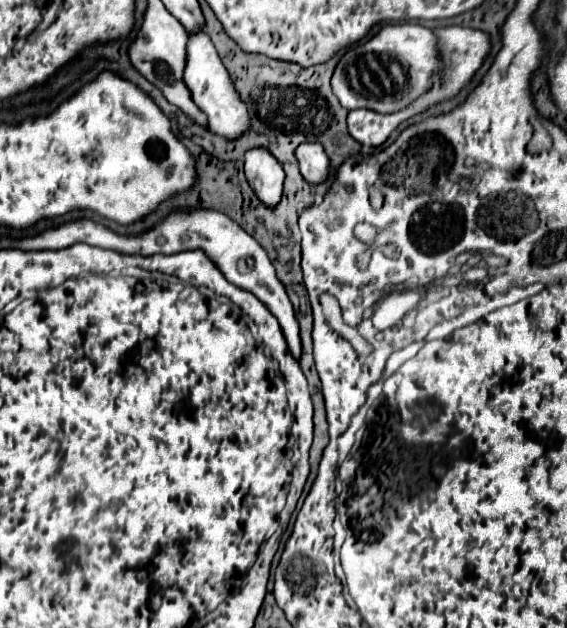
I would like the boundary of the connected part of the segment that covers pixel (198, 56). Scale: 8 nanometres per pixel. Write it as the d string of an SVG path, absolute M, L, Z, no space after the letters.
M196 30L188 34L186 44L186 64L184 64L184 84L190 90L190 96L194 104L206 114L208 126L212 132L224 136L224 138L238 138L248 128L248 110L244 102L234 94L234 86L230 82L230 76L220 62L208 34L204 30Z

